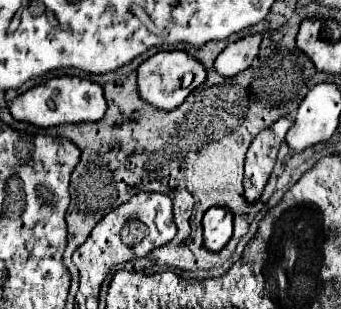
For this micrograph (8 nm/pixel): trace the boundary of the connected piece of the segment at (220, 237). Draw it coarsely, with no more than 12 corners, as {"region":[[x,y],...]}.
{"region":[[210,207],[202,217],[208,251],[232,237],[232,213]]}

